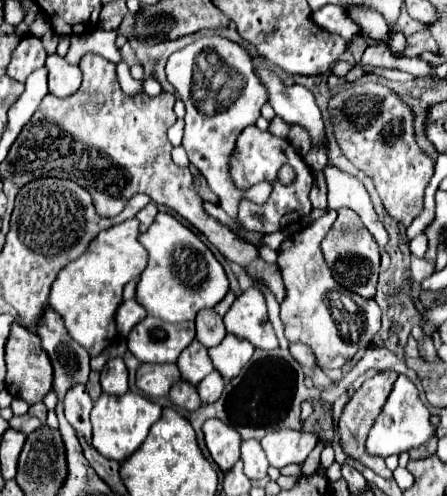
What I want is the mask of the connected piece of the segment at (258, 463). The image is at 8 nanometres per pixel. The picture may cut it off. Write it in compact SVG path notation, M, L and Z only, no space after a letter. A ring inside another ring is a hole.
M244 440L242 442L242 462L244 462L244 474L250 480L262 480L266 476L268 460L266 460L258 440Z

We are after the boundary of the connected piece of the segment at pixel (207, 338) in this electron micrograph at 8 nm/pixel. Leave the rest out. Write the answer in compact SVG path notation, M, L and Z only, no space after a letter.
M212 308L200 310L196 316L196 340L206 348L216 346L226 336L226 328L222 316L218 316Z

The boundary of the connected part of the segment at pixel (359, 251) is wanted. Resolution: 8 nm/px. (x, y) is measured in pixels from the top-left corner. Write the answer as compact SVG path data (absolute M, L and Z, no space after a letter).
M350 208L338 210L338 218L336 218L334 226L322 240L322 254L326 258L328 268L334 274L334 280L340 286L344 286L346 290L350 290L362 298L374 298L376 278L378 278L378 268L380 268L380 248L354 210L350 210Z

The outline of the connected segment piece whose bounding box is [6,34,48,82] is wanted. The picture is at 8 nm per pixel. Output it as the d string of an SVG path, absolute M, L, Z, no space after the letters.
M27 34L20 40L20 44L16 46L6 74L10 78L18 80L18 82L24 82L30 72L34 72L36 68L44 66L46 56L48 54L46 54L46 50L42 46L40 37Z

